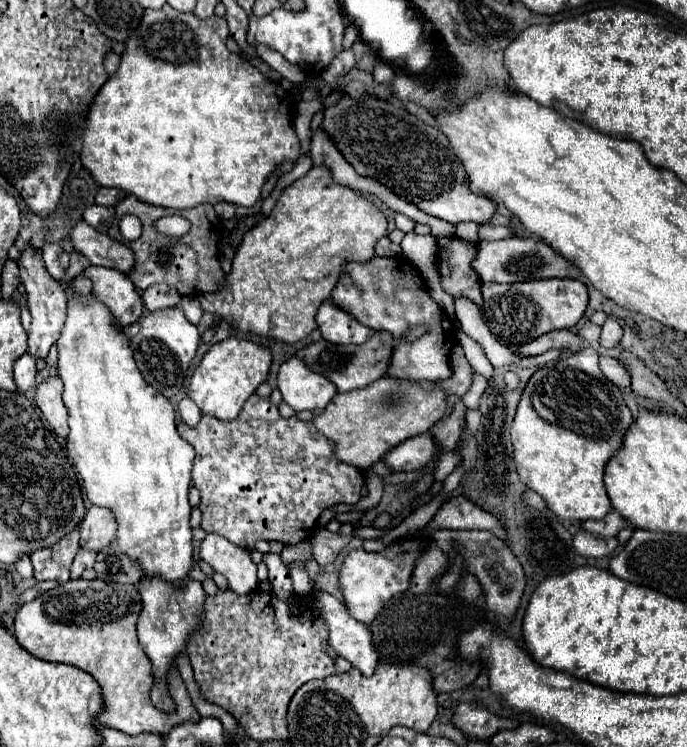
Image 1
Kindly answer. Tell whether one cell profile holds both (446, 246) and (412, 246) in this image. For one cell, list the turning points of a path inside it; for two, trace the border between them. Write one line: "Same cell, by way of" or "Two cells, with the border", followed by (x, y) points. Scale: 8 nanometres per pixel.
Two cells, with the border (436, 240), (436, 264), (438, 269), (438, 276), (440, 276), (441, 278), (442, 288), (451, 297), (454, 298)

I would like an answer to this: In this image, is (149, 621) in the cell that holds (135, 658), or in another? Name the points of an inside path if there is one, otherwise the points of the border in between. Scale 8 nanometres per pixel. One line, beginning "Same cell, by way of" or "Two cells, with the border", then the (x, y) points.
Two cells, with the border (137, 585), (142, 599), (142, 611), (137, 623), (137, 637), (143, 651), (152, 663), (156, 683), (151, 691), (151, 699), (159, 708)

